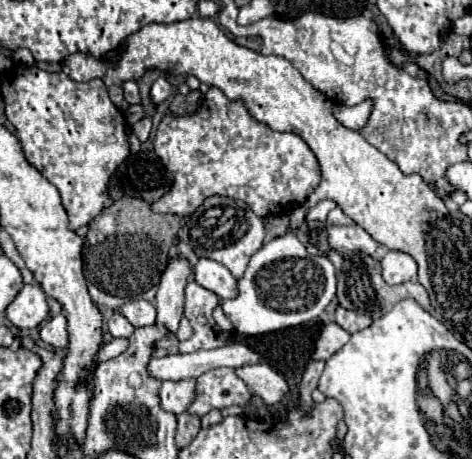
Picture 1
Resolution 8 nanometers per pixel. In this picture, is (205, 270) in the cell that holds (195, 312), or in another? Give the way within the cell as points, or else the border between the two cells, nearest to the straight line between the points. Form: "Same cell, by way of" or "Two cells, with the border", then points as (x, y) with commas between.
Two cells, with the border (192, 278), (200, 286), (206, 288), (206, 290), (214, 292), (221, 300)

